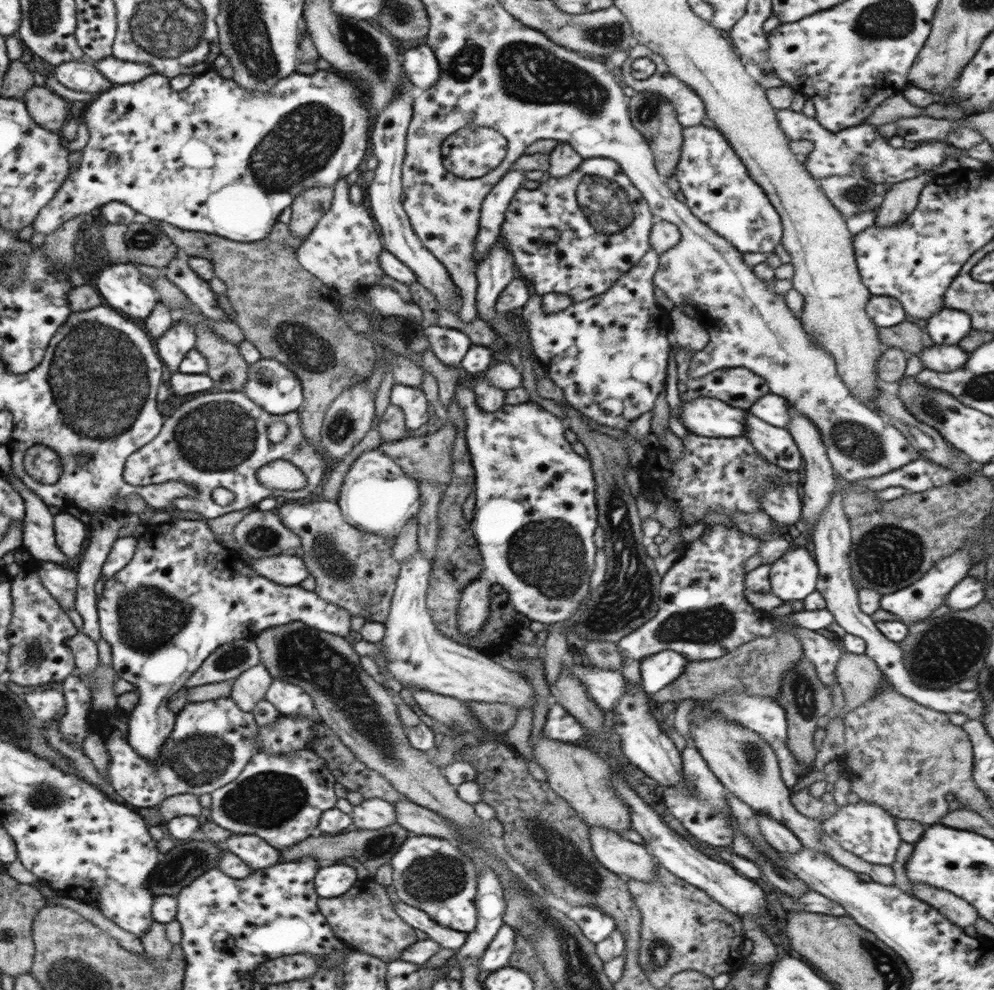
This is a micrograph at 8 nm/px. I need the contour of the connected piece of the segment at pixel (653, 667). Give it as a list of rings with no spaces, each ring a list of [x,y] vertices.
[[[664,650],[640,661],[641,686],[644,692],[654,695],[675,682],[686,669],[687,659],[680,653]]]

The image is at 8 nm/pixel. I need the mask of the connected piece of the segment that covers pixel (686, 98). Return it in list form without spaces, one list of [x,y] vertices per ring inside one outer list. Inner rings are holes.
[[[637,43],[636,46],[633,46],[629,50],[628,57],[621,66],[621,73],[625,86],[630,86],[635,92],[653,92],[654,94],[659,94],[668,102],[671,102],[674,105],[677,119],[683,127],[702,125],[702,120],[707,117],[702,99],[687,84],[684,84],[679,78],[676,78],[669,72],[665,60],[647,46]],[[636,58],[650,58],[650,60],[656,64],[655,72],[645,80],[637,80],[632,77],[632,62],[634,62]]]

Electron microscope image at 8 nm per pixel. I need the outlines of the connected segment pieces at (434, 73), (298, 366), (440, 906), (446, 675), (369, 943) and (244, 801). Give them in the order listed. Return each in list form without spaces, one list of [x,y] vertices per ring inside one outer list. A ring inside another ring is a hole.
[[[427,44],[406,50],[402,61],[403,70],[418,91],[434,86],[440,78],[438,59]]]
[[[279,220],[272,227],[267,239],[260,243],[236,242],[204,232],[186,231],[164,222],[155,223],[188,258],[204,257],[214,264],[217,275],[230,288],[229,297],[238,313],[238,325],[242,328],[246,340],[261,352],[262,357],[286,365],[300,379],[303,401],[297,413],[301,419],[302,434],[312,448],[318,448],[326,409],[351,384],[370,377],[376,365],[376,350],[372,341],[346,326],[346,322],[342,323],[336,308],[336,292],[330,292],[333,288],[328,288],[298,262],[296,250],[304,243],[304,239],[294,238],[289,224]]]
[[[411,834],[400,846],[398,852],[389,861],[393,868],[393,884],[397,895],[402,902],[423,910],[440,926],[451,930],[470,933],[477,925],[477,906],[475,896],[477,893],[477,876],[471,858],[466,856],[453,842],[443,837],[418,836]]]
[[[420,546],[407,561],[401,564],[401,569],[396,579],[391,609],[389,610],[387,621],[384,622],[386,627],[385,635],[380,642],[384,645],[384,656],[386,657],[386,663],[383,666],[402,685],[402,688],[406,688],[411,692],[412,690],[428,690],[428,692],[434,692],[434,694],[456,698],[464,703],[472,701],[502,703],[509,704],[516,709],[524,708],[524,706],[533,707],[536,704],[536,692],[534,692],[534,686],[527,679],[493,662],[489,653],[480,652],[471,647],[458,644],[451,637],[444,636],[435,627],[427,607],[429,580],[433,572],[434,564],[431,564],[424,551],[420,549]]]
[[[368,882],[368,886],[364,884],[356,896],[352,887],[342,896],[330,899],[319,897],[317,905],[338,939],[352,950],[365,952],[382,959],[385,963],[398,960],[405,948],[418,941],[413,926],[396,914],[392,901],[386,896],[385,887],[379,883]]]
[[[311,748],[293,750],[288,754],[258,752],[243,768],[238,778],[209,795],[212,798],[209,807],[210,821],[231,833],[254,834],[266,840],[276,850],[284,850],[317,833],[322,813],[334,808],[338,801],[334,792],[336,782],[326,759],[318,756]]]

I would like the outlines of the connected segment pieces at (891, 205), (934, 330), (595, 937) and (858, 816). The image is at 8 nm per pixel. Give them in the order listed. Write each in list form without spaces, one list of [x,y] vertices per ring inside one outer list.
[[[938,168],[928,171],[922,176],[889,186],[883,194],[884,201],[876,211],[875,225],[888,228],[900,223],[916,209],[918,198],[925,186],[932,182],[938,175]]]
[[[944,308],[927,321],[926,336],[937,344],[957,345],[965,336],[970,334],[970,316],[960,310]]]
[[[577,905],[566,914],[580,928],[582,935],[595,945],[608,939],[616,929],[615,920],[599,911],[595,905]]]
[[[868,802],[846,804],[837,809],[823,822],[823,832],[833,838],[845,851],[852,852],[862,860],[872,864],[891,866],[896,860],[896,851],[902,844],[900,833],[896,828],[896,819],[885,808]]]

